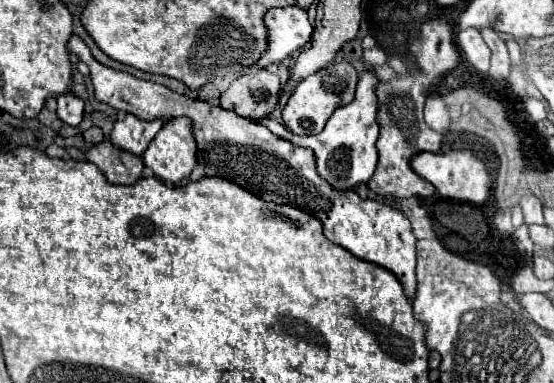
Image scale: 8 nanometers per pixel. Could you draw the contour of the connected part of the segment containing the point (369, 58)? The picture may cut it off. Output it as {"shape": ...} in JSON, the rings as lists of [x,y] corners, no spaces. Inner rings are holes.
{"shape":[[[379,46],[365,50],[365,52],[363,52],[363,58],[365,58],[365,62],[369,62],[369,64],[385,64],[385,62],[387,62],[387,54],[385,54],[383,48],[379,48]]]}

